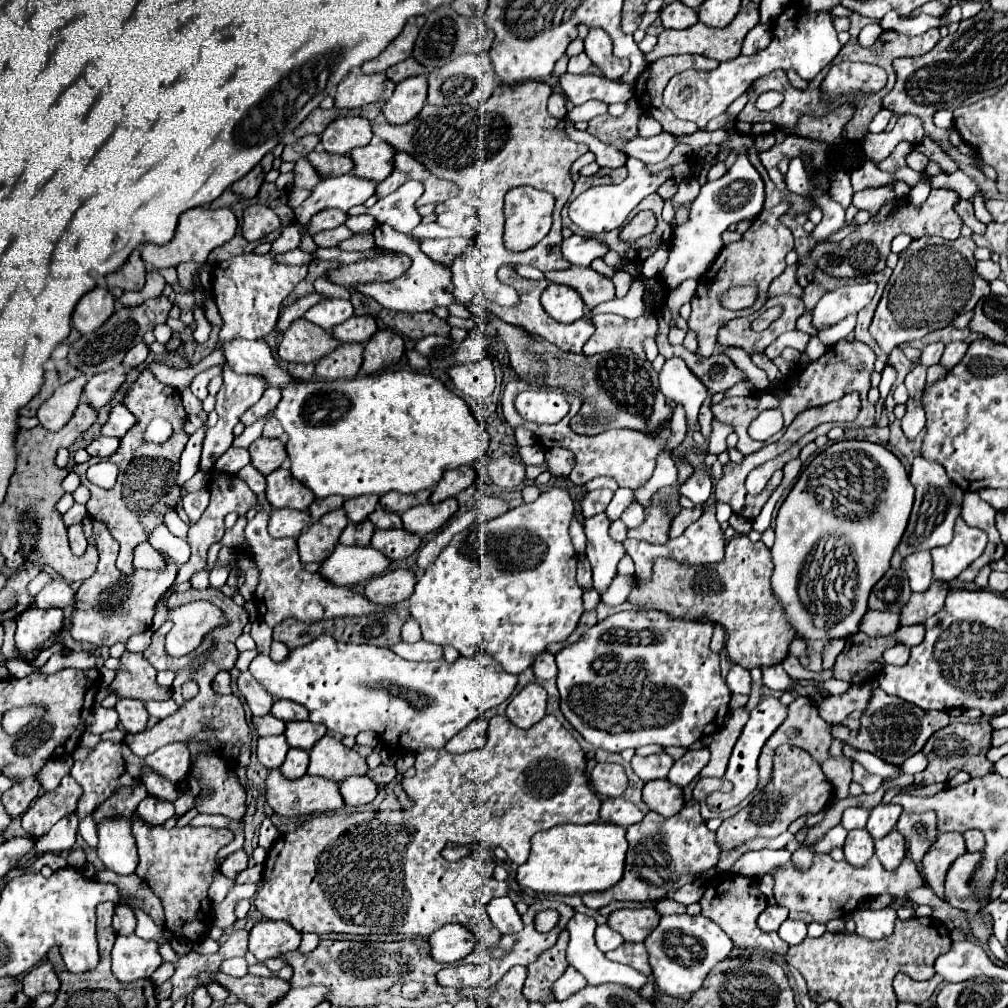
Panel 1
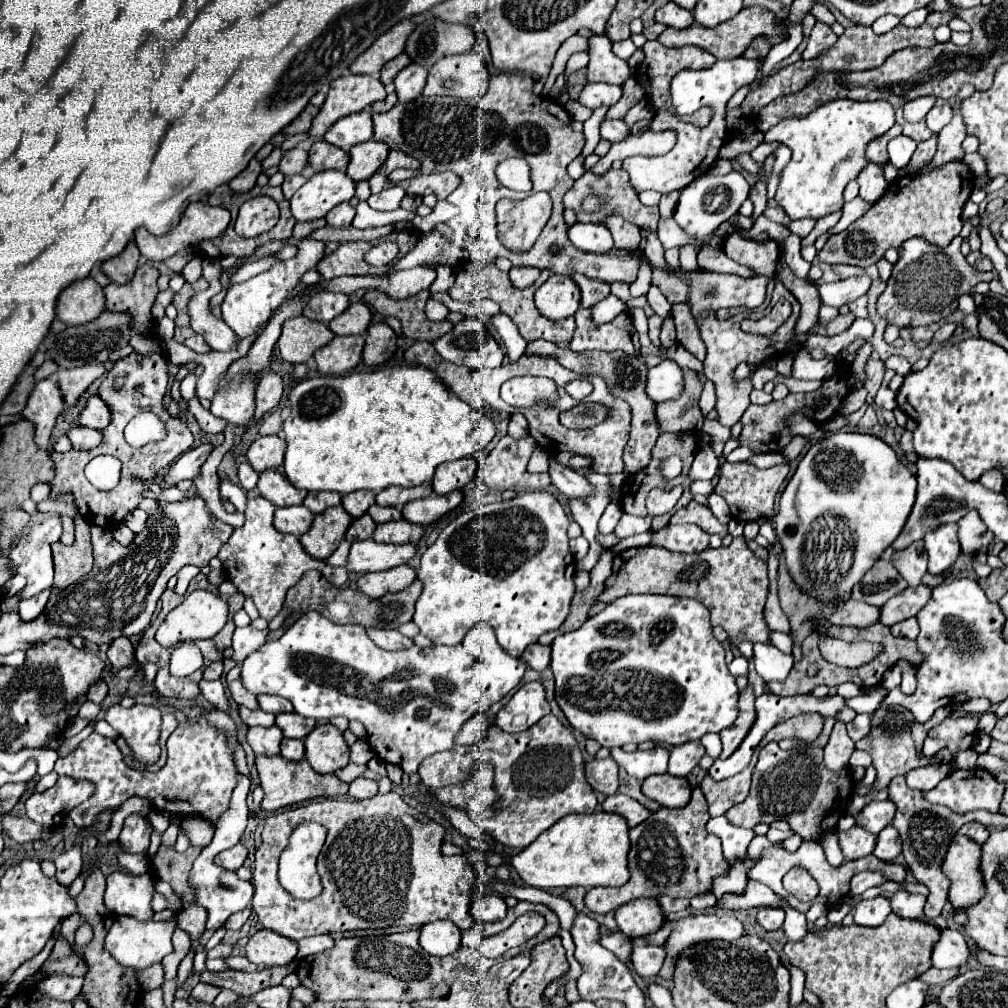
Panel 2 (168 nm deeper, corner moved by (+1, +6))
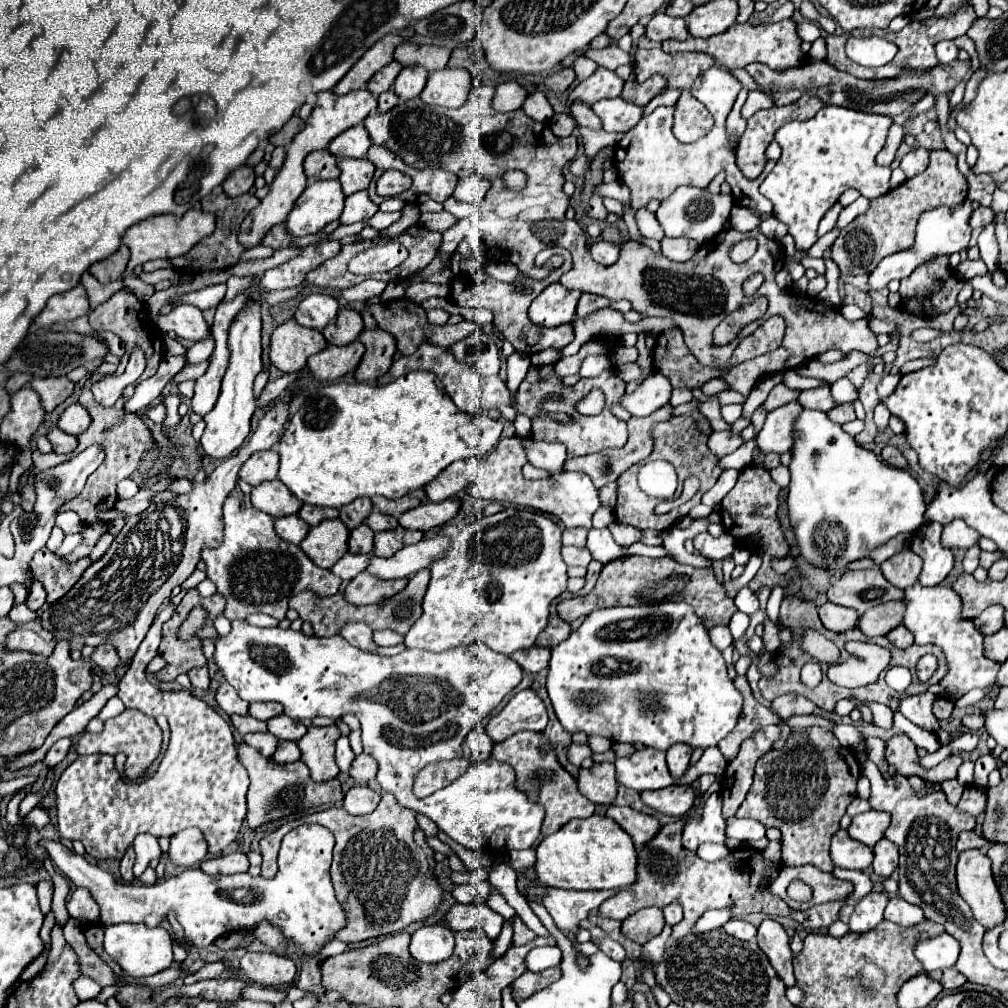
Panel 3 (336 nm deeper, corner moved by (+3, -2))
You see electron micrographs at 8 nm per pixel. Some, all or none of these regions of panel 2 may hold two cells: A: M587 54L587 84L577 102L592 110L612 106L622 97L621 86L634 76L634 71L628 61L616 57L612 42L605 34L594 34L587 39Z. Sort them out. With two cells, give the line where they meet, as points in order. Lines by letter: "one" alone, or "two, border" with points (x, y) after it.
A: two, border (587, 82), (601, 81), (620, 86)

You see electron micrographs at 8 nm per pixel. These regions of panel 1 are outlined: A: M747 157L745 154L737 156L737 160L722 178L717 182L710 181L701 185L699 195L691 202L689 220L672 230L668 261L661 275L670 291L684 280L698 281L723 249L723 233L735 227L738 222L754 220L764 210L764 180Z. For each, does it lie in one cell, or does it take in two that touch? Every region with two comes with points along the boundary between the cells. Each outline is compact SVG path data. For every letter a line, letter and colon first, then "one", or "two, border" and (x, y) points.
A: one

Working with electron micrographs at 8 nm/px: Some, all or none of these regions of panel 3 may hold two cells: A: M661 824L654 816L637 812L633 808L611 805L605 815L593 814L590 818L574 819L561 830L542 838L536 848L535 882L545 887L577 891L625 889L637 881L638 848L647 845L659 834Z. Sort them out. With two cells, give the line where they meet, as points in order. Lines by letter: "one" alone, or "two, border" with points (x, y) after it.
A: two, border (605, 815), (615, 821), (627, 833), (637, 848)

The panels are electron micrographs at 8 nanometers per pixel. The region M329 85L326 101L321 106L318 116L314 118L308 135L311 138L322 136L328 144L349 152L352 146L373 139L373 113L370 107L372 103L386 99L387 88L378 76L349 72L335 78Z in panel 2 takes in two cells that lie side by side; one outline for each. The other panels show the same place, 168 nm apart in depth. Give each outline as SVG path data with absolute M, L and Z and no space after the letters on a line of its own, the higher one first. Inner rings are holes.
M347 73L329 84L326 101L312 122L309 137L324 137L338 119L370 110L371 104L387 97L387 88L378 76Z
M367 109L344 116L330 126L323 139L349 152L352 146L373 139L372 116L373 113Z

